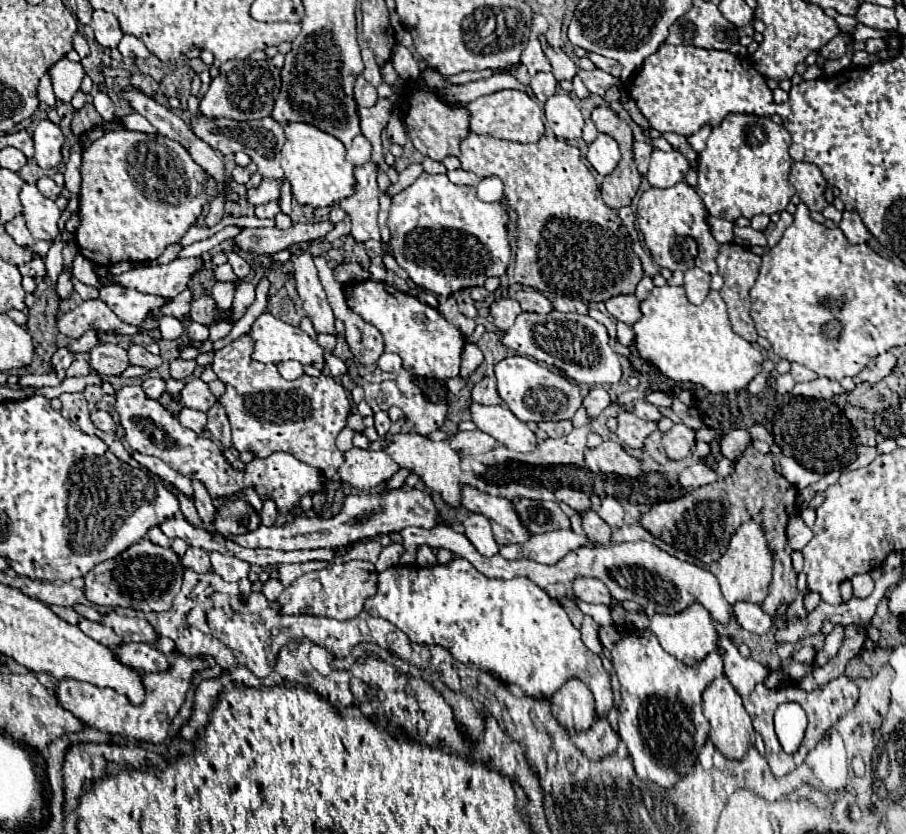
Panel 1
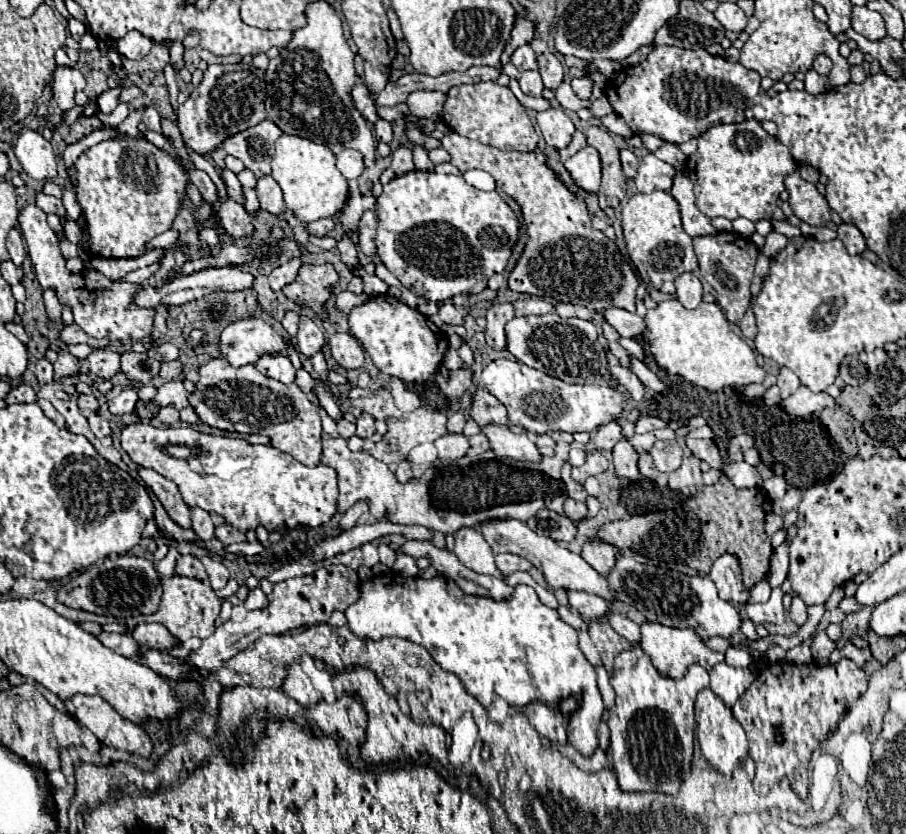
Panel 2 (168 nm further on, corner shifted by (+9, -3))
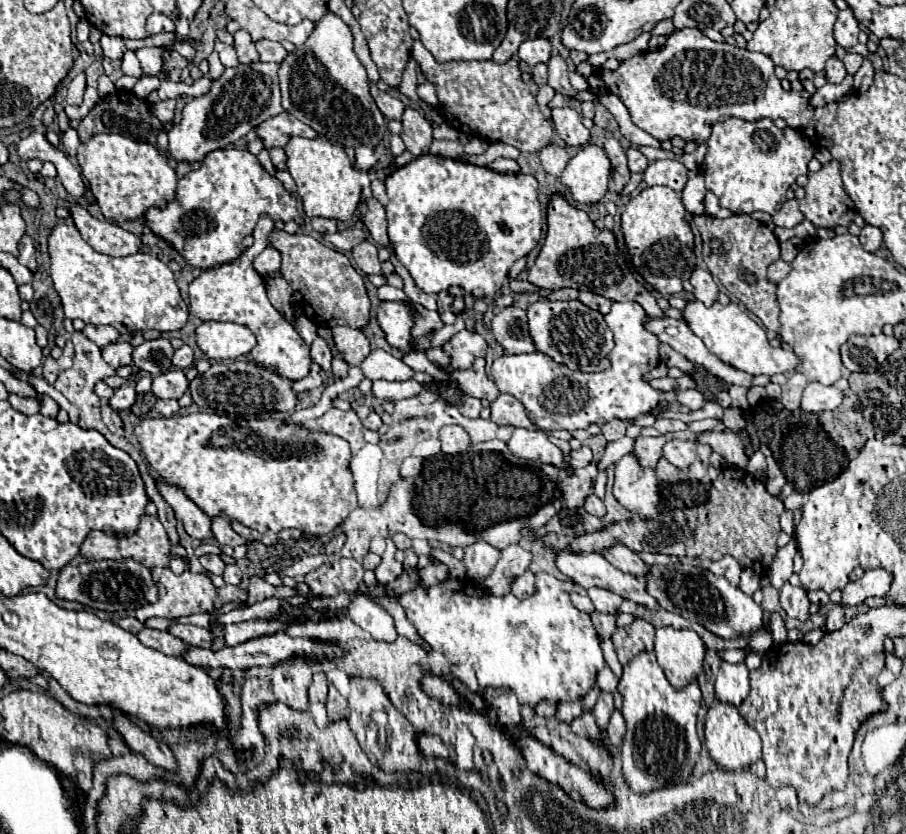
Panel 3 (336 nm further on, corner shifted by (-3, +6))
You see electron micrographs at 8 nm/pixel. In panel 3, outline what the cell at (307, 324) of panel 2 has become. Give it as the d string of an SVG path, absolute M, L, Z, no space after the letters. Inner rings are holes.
M316 337L314 343L310 345L310 351L312 351L312 361L320 365L320 369L326 373L326 375L332 375L332 351L330 347L326 345L326 341L322 337Z

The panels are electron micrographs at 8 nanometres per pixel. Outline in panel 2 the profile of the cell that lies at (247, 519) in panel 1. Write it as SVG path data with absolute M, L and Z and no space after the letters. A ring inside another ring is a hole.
M220 524L218 528L216 528L216 538L220 540L220 542L224 542L224 544L232 544L232 542L244 542L246 540L246 536L240 532L240 530L236 530L236 528L232 528L230 524Z

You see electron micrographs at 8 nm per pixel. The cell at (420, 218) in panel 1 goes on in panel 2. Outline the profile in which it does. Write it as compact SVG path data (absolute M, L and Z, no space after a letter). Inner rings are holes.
M412 170L404 176L396 176L392 178L388 184L384 184L384 192L376 202L376 216L378 216L378 236L376 236L376 248L378 248L378 256L384 262L384 266L408 288L412 290L416 296L422 296L426 300L432 302L442 302L448 300L456 294L478 294L486 288L486 282L492 274L496 272L504 272L508 258L512 254L512 248L518 240L518 218L516 214L510 210L510 206L498 196L498 192L482 192L476 190L474 186L466 184L462 176L444 176L444 174L436 174L436 172L420 172L420 170Z

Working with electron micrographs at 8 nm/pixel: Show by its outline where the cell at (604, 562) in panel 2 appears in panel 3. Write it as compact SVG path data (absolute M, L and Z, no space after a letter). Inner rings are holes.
M614 545L604 551L606 561L610 561L616 569L634 575L634 577L644 577L648 573L648 565L638 557L638 553L630 551L624 545Z

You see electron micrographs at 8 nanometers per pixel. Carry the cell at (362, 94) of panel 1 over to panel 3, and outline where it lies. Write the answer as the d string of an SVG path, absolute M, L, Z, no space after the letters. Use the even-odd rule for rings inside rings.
M374 83L370 85L370 93L378 105L378 109L388 117L388 119L402 119L402 113L408 109L408 105L404 101L400 101L398 97L386 93L386 91L380 91Z

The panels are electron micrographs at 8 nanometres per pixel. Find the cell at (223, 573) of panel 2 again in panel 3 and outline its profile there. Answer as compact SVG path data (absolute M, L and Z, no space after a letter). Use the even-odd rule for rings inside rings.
M226 565L226 571L224 571L224 581L230 583L230 585L238 585L242 581L242 571L238 569L238 565Z

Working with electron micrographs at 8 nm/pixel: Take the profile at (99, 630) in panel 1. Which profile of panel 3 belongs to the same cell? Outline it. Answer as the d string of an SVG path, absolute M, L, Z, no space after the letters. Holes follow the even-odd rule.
M142 629L138 633L138 639L146 645L146 647L152 647L152 649L158 649L166 655L174 655L174 657L184 657L186 651L188 651L188 643L184 643L182 639L174 637L172 633L168 631L156 631L156 629Z

